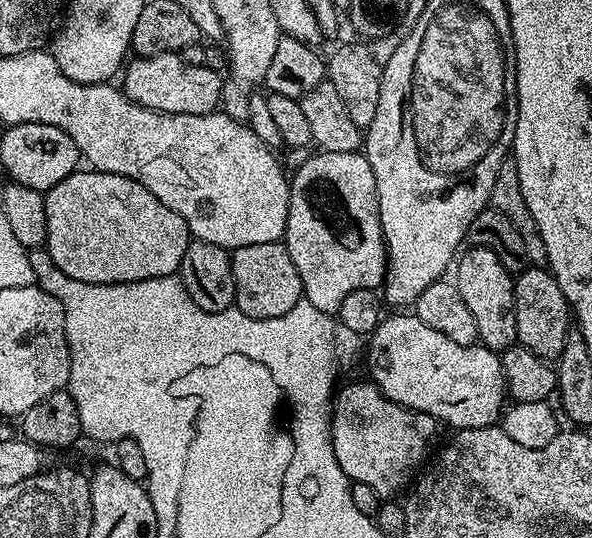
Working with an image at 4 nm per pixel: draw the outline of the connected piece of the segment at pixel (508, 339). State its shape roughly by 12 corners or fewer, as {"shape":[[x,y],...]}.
{"shape":[[488,247],[456,261],[456,284],[478,341],[518,339],[514,277]]}

